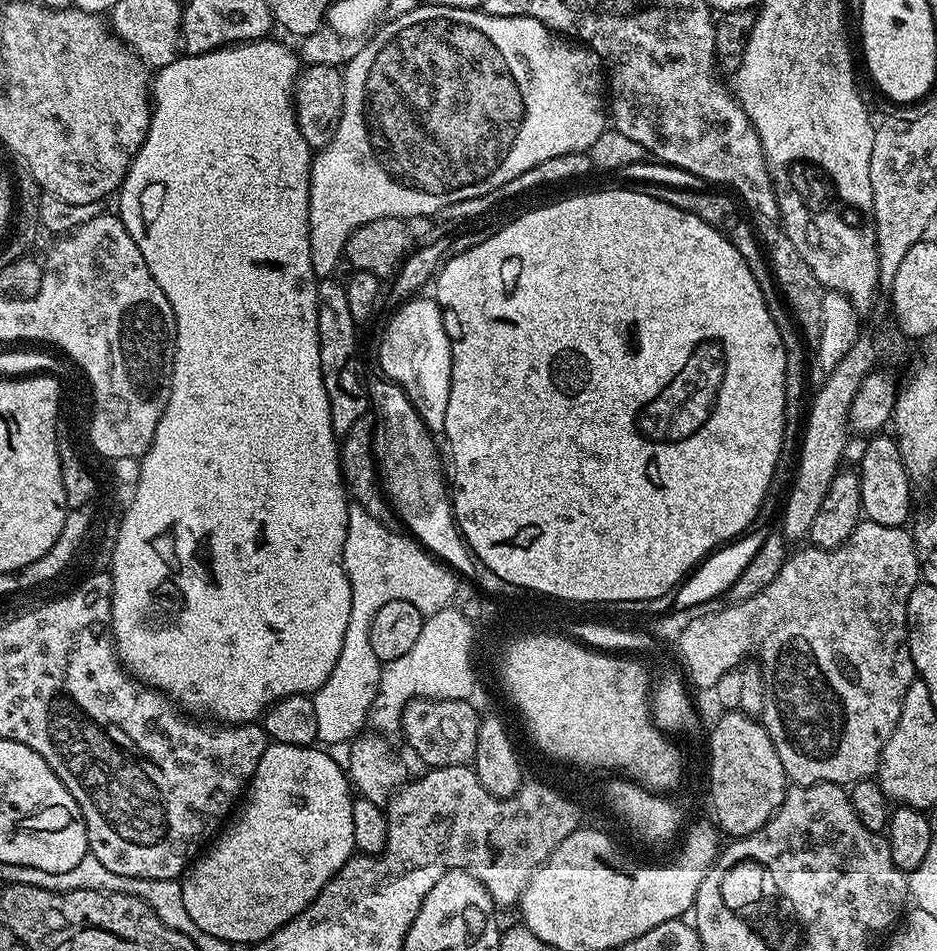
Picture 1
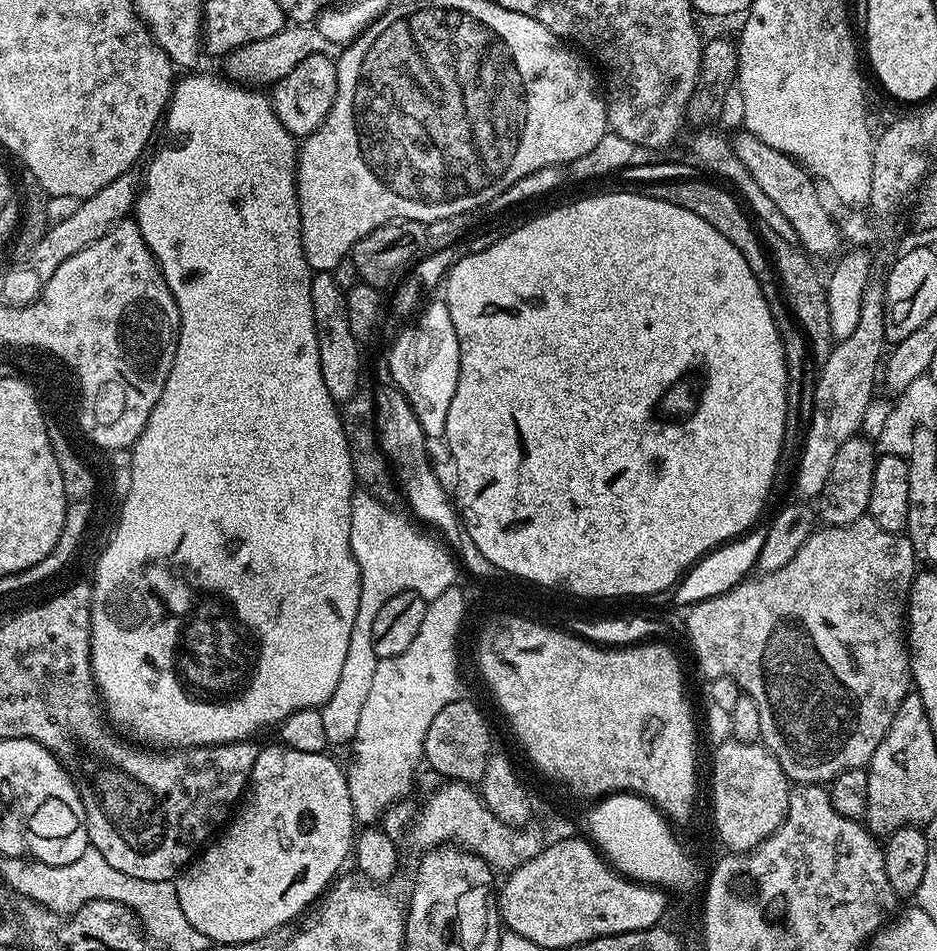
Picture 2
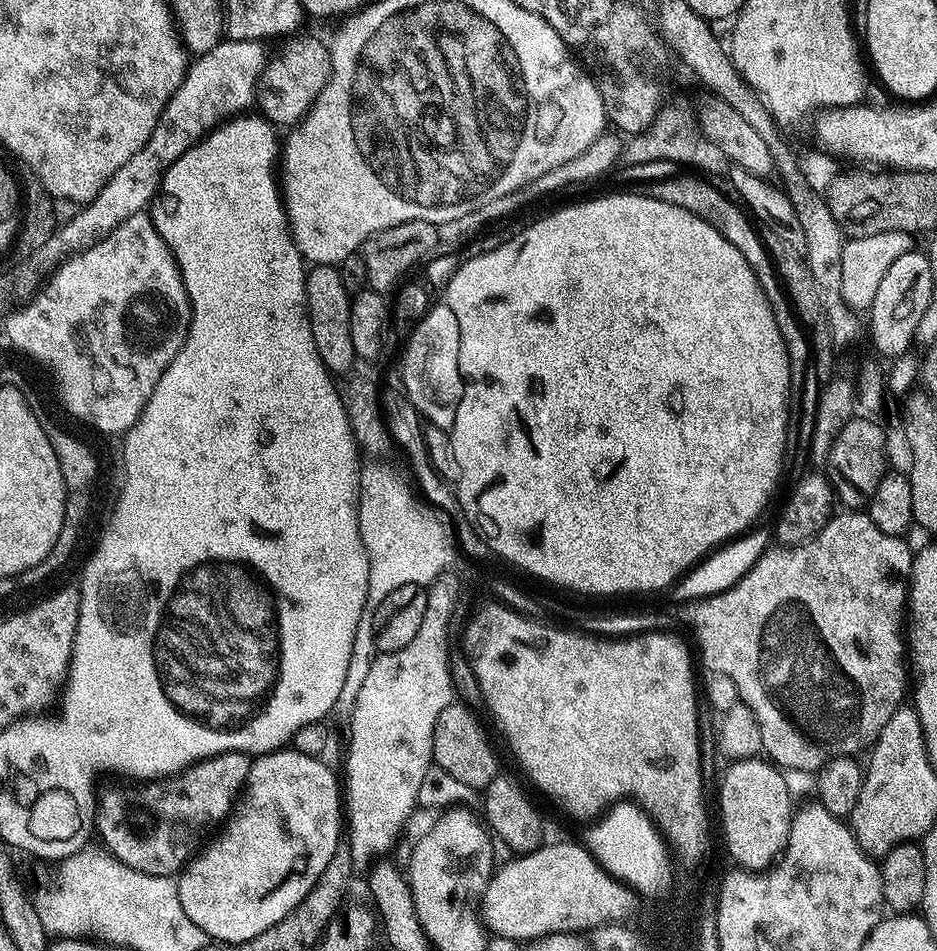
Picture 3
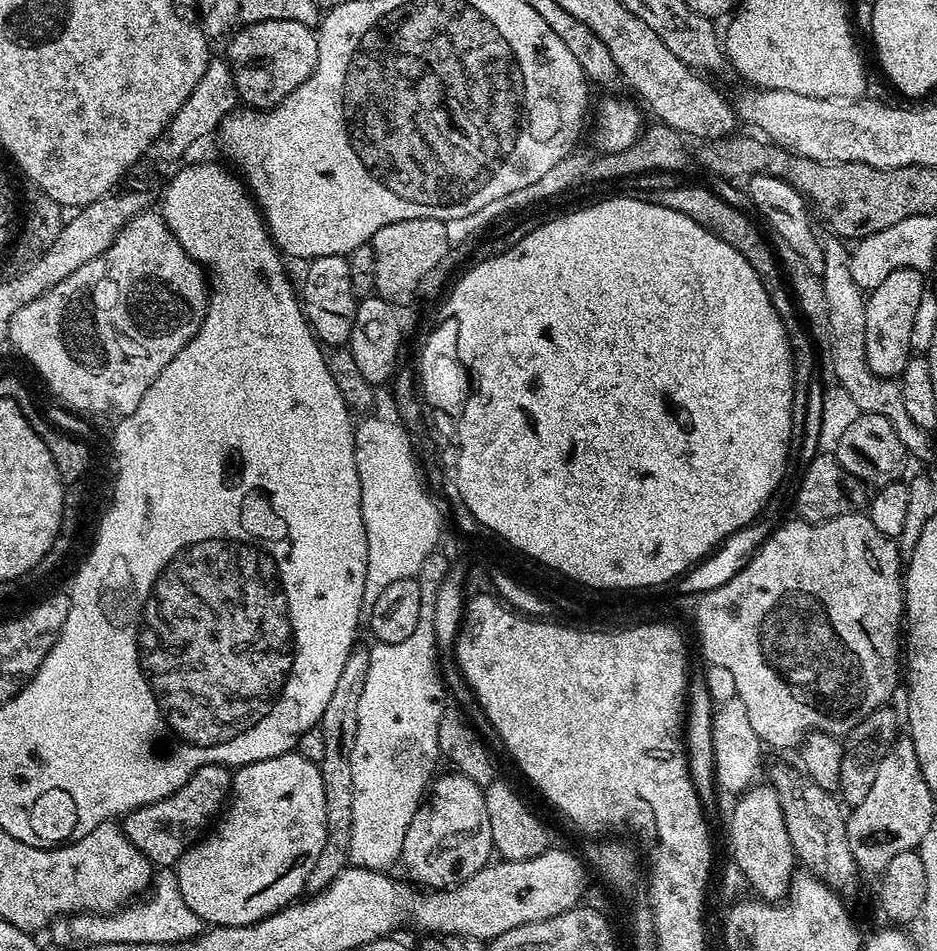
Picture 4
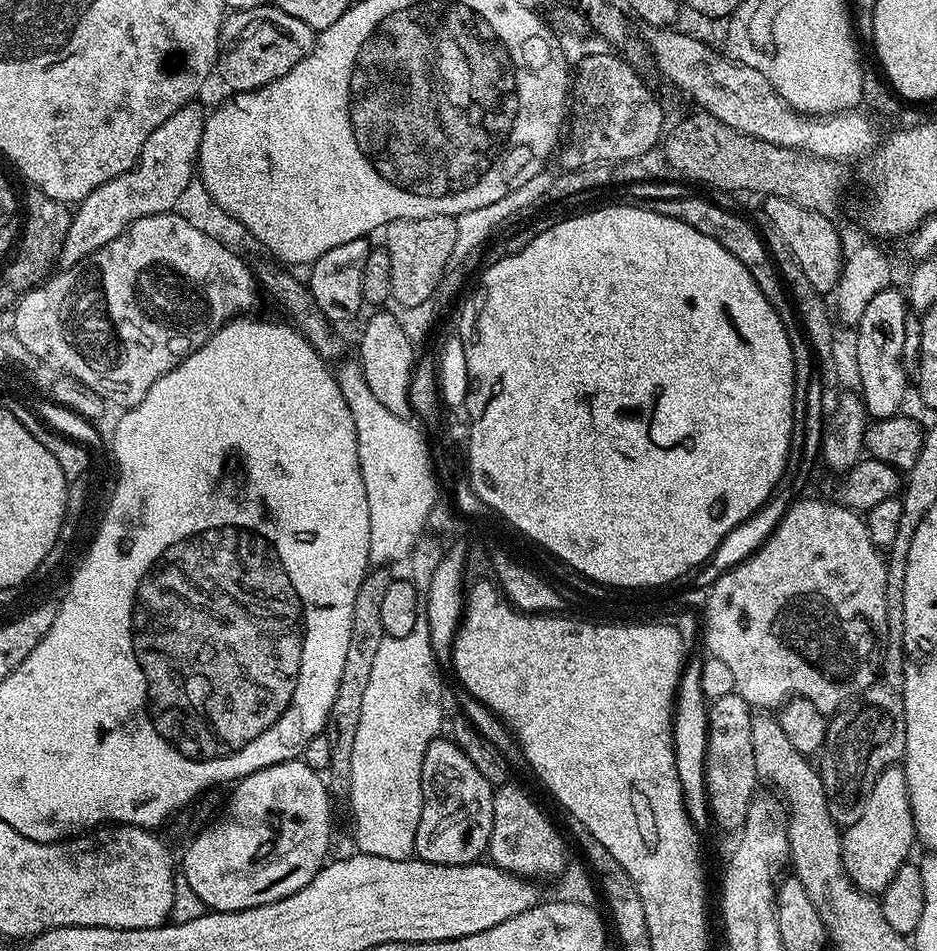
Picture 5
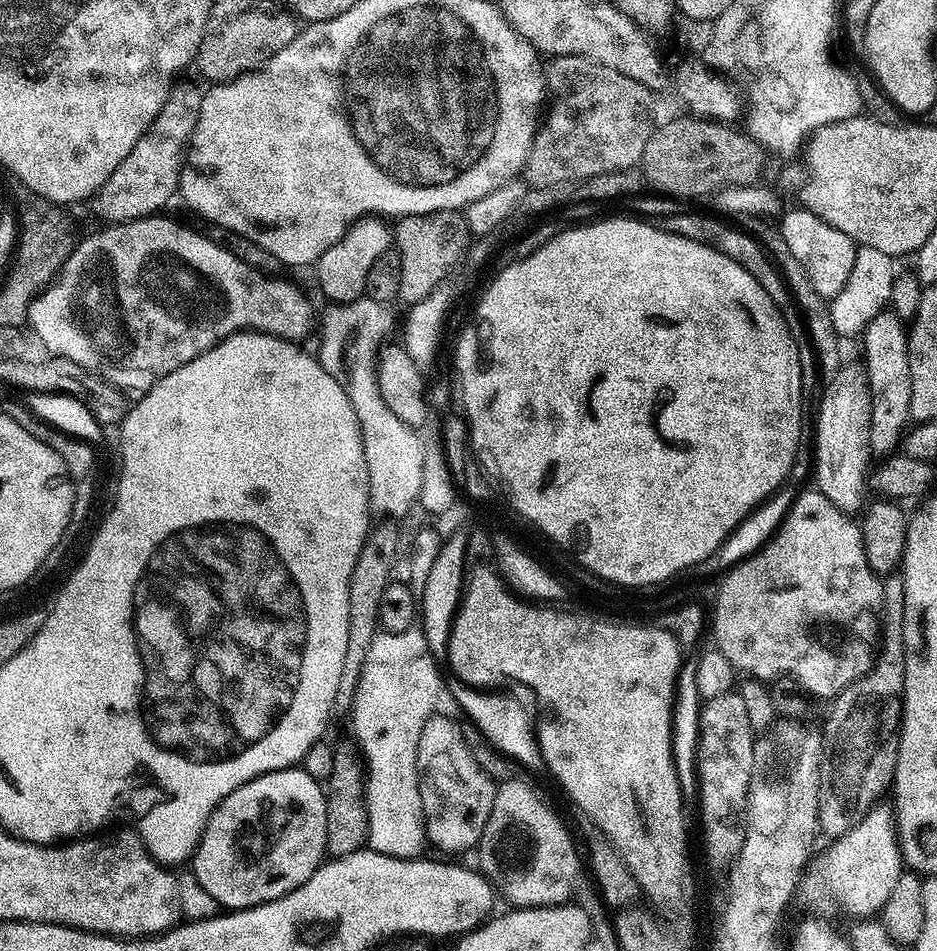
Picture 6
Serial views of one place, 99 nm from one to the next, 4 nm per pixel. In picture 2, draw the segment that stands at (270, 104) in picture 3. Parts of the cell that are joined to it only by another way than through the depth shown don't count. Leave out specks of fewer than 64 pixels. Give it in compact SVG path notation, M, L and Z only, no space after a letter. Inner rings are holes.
M312 53L298 62L298 66L290 70L290 74L276 81L271 89L270 99L282 126L286 126L292 136L303 138L314 134L322 126L322 122L330 114L330 106L334 106L337 90L336 60L331 55Z

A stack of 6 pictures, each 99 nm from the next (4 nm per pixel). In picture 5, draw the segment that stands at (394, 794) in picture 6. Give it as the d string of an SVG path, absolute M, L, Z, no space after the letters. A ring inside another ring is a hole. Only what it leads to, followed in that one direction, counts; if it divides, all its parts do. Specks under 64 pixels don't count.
M421 614L414 630L403 638L385 636L382 646L378 646L378 654L374 657L374 667L370 673L370 682L366 685L366 694L362 698L362 715L358 718L358 734L354 737L354 754L350 758L350 790L346 797L347 803L352 803L352 820L356 823L356 844L361 853L366 856L390 858L391 860L409 859L416 851L416 831L422 810L422 762L426 758L426 750L431 740L441 735L440 723L444 720L444 684L440 681L441 665L437 663L434 651L430 646L430 630L427 618Z

